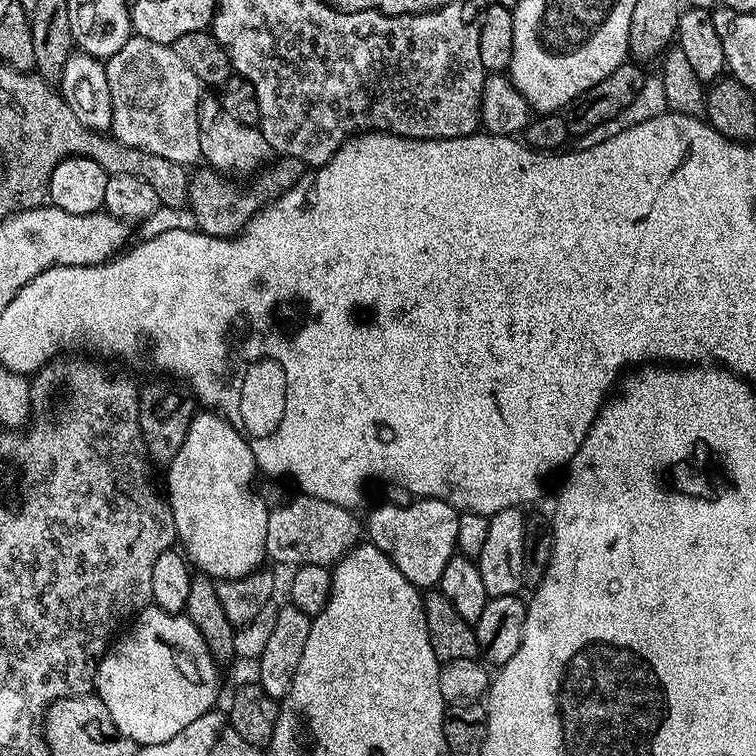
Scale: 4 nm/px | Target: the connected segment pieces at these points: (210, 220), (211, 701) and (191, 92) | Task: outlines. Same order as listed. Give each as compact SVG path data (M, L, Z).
M280 156L277 161L272 168L272 180L256 180L249 188L231 184L228 181L231 179L207 166L201 167L201 172L193 171L188 177L188 204L196 219L195 227L211 236L236 237L263 205L290 190L290 186L298 183L306 171L306 166L298 158Z
M149 606L137 612L127 628L119 637L121 640L117 639L99 657L95 695L110 710L119 735L130 738L137 746L170 742L194 718L202 718L202 714L217 707L218 662L206 646L204 636L198 634L198 626L186 614Z
M133 34L104 64L106 82L110 82L112 107L111 135L125 144L169 162L192 166L201 159L198 142L198 106L202 95L199 78L178 58L171 44L150 42Z

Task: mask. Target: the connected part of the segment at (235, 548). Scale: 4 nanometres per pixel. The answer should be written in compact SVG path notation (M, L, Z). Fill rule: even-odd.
M211 410L197 411L190 422L190 428L186 430L182 450L174 454L166 472L168 472L166 499L172 507L178 544L183 555L203 575L216 580L242 578L257 571L263 565L260 563L265 563L268 555L266 522L270 509L264 504L259 491L254 487L254 482L252 486L252 475L257 475L258 472L254 454L250 454L250 446L246 446L242 434L234 430L232 423Z

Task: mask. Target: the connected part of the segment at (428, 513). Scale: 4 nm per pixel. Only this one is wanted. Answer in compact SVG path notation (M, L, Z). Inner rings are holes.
M413 499L412 504L380 504L366 520L366 536L371 544L378 546L402 574L416 588L432 590L446 570L446 562L457 555L458 512L441 500Z

